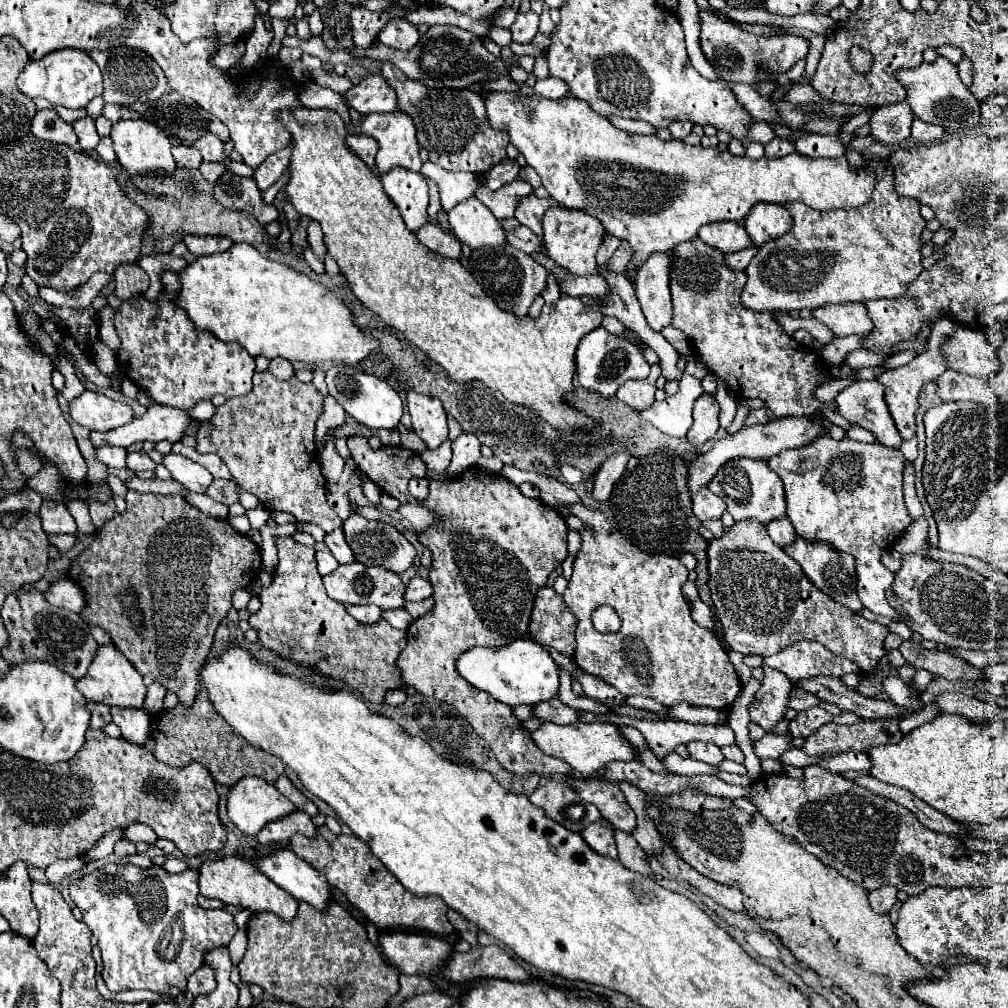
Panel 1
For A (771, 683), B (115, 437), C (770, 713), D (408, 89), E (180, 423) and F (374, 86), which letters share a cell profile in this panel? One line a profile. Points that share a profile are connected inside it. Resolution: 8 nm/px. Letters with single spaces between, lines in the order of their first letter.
A C
B E
D
F

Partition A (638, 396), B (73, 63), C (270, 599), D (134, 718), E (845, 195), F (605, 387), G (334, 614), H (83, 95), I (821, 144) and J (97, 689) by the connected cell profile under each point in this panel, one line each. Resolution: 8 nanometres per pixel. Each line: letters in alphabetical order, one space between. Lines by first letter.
A
B H
C G
D
E
F
I
J

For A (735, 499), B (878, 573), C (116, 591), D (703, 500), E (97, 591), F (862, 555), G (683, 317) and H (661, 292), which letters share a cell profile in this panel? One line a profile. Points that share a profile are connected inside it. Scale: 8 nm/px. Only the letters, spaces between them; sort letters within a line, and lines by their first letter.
A
B F
C E
D
G
H

